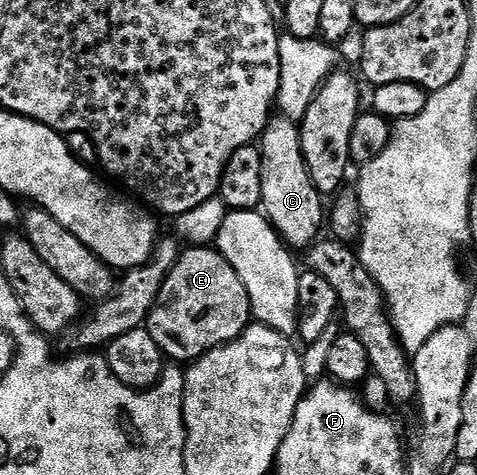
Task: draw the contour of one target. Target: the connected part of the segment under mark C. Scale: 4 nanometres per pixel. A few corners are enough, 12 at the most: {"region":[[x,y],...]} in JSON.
{"region":[[269,119],[258,146],[260,207],[289,248],[326,227],[291,119]]}

